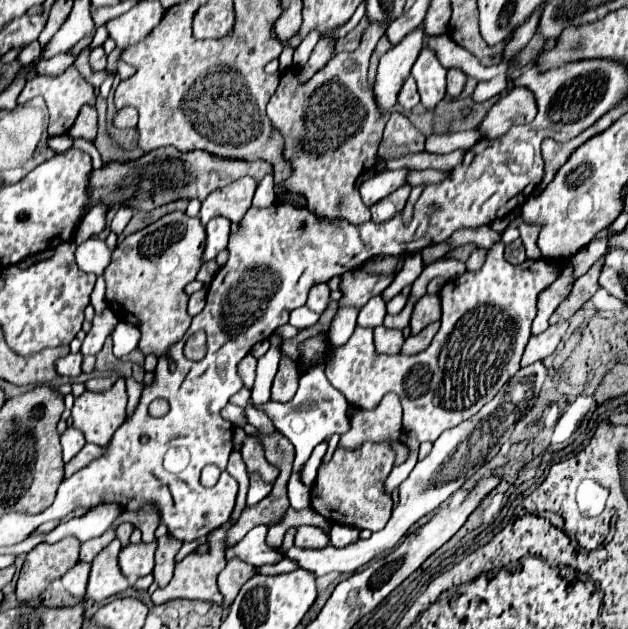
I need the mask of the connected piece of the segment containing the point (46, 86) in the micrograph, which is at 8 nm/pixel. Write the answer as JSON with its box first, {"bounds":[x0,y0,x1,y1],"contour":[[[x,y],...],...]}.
{"bounds":[17,65,95,136],"contour":[[[74,65],[69,66],[61,75],[53,77],[48,75],[35,75],[27,86],[23,88],[23,92],[17,98],[17,104],[25,104],[27,100],[35,98],[35,96],[43,96],[49,108],[49,136],[59,136],[69,132],[69,128],[73,126],[75,118],[79,116],[81,108],[85,104],[95,106],[95,88],[79,74],[79,70]]]}

